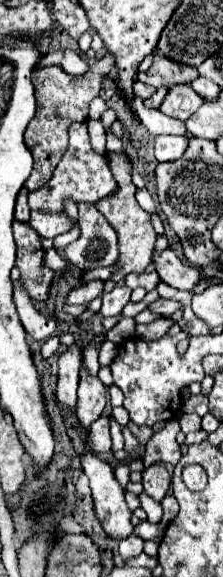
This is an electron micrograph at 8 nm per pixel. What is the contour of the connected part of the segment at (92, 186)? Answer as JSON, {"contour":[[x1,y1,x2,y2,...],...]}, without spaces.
{"contour":[[81,122,81,124,73,124,69,128,69,148,63,154,61,162,57,164,53,178,43,188,29,194,29,208,31,210,61,212,63,198,73,198,75,202,93,202,93,200,101,200,103,196,109,196,111,192,115,192,115,180,111,176,107,160,103,154,97,154,91,148,87,124]]}

